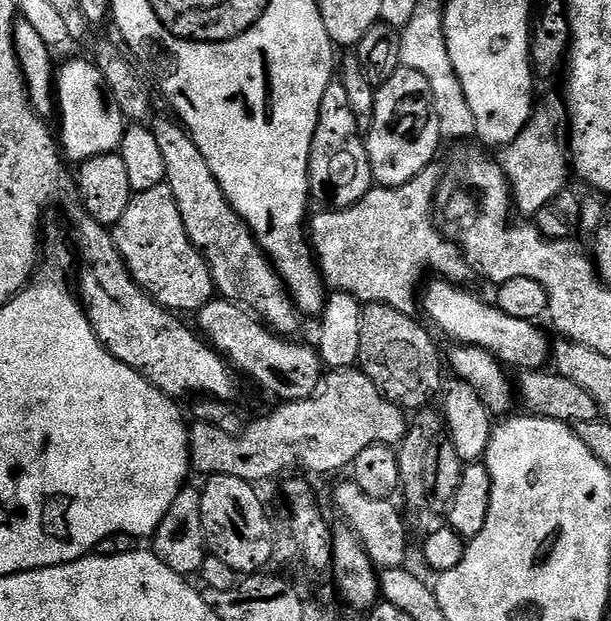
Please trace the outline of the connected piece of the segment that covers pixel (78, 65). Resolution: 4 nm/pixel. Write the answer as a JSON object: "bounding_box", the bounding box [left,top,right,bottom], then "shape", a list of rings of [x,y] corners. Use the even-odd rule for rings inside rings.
{"bounding_box":[54,60,126,162],"shape":[[[91,60],[68,61],[61,69],[59,66],[54,77],[54,97],[58,102],[58,117],[60,113],[58,141],[69,162],[88,161],[91,157],[119,150],[126,122],[106,100],[106,89],[102,84],[100,70]]]}

